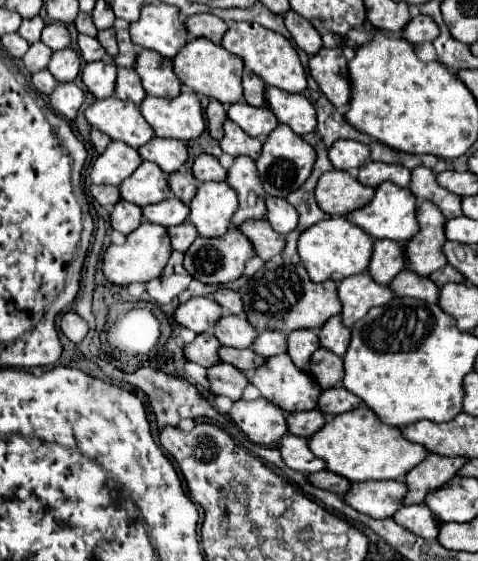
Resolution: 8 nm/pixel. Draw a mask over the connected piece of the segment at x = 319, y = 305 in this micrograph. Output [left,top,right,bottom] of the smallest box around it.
[242,261,340,333]

